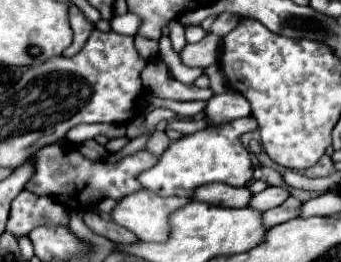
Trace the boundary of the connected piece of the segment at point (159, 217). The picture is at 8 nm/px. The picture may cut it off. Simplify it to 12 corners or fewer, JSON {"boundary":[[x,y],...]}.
{"boundary":[[147,189],[127,195],[111,217],[141,241],[167,241],[169,215],[189,199]]}

